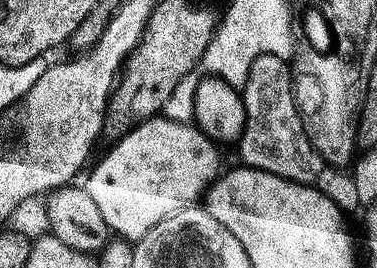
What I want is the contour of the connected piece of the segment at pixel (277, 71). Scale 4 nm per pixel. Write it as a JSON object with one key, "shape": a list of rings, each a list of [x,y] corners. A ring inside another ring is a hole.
{"shape":[[[261,55],[253,62],[246,78],[246,85],[242,89],[245,101],[246,127],[239,140],[238,149],[243,159],[241,161],[247,168],[252,168],[268,174],[274,174],[290,183],[302,186],[315,184],[321,172],[326,167],[325,159],[312,145],[297,111],[296,98],[293,93],[293,74],[287,62],[275,55]]]}

